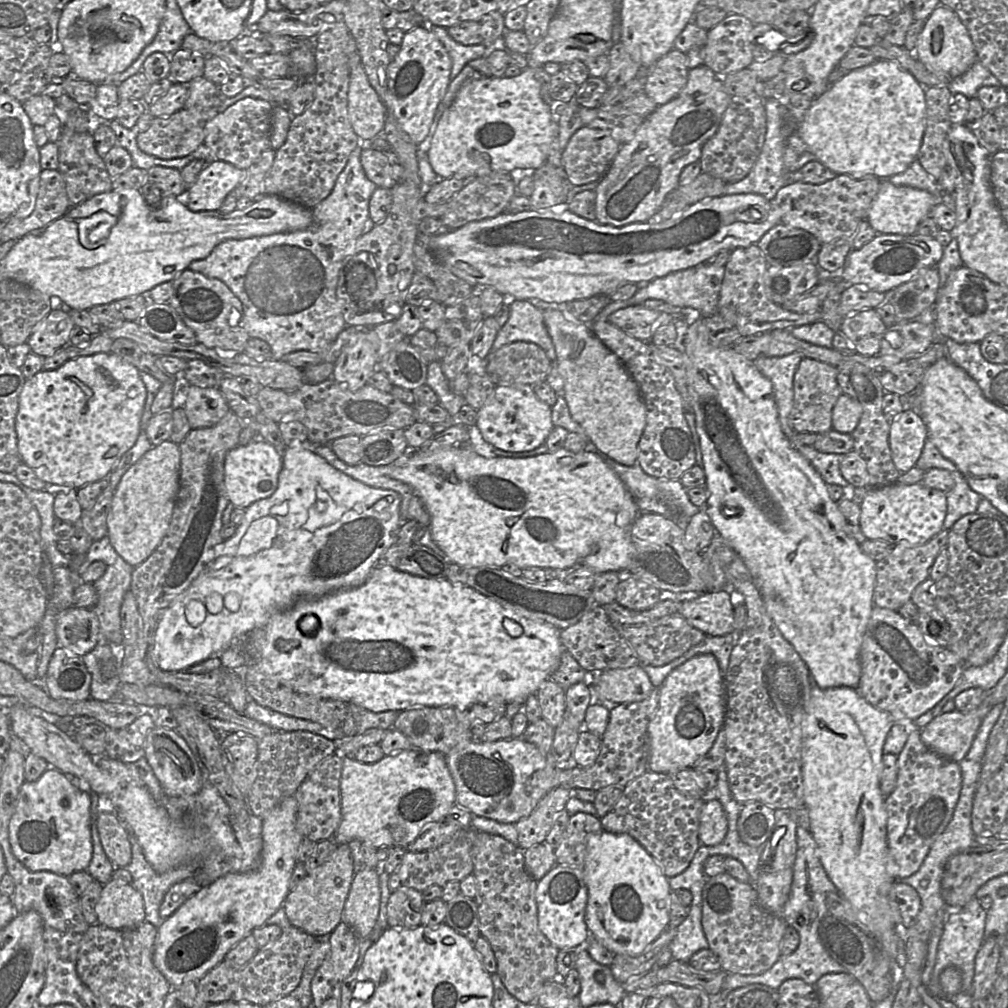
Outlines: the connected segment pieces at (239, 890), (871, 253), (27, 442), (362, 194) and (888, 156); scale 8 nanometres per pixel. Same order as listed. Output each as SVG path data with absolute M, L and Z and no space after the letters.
M290 796L282 800L262 818L262 850L259 866L246 873L228 873L201 887L157 928L154 964L172 988L188 982L197 982L224 960L225 955L245 936L272 916L284 904L291 891L289 881L297 863L298 847L303 839L296 827L297 800Z
M877 234L862 248L851 250L839 274L846 285L858 285L887 293L910 281L921 269L936 267L943 256L943 251L944 247L935 237L918 234Z
M96 353L70 359L54 370L41 370L26 379L19 396L15 419L18 451L23 463L31 467L46 484L47 490L79 489L107 479L120 458L136 442L141 432L146 388L139 370L112 353Z
M358 137L358 146L351 153L332 192L312 208L313 224L300 231L276 233L242 240L230 239L218 244L204 259L190 263L188 269L225 283L240 300L244 312L244 328L249 338L267 342L271 358L281 358L299 350L321 350L328 347L347 326L342 315L341 303L336 296L338 276L345 256L349 255L369 216L369 202L377 186L370 181L361 164L361 152L371 147L371 140Z
M877 59L868 66L849 71L831 85L805 112L796 132L806 144L806 151L837 175L846 174L854 179L876 177L881 181L903 173L917 160L925 127L925 87L896 62Z

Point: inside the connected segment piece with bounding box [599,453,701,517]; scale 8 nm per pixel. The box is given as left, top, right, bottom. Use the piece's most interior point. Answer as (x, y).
(648, 492)

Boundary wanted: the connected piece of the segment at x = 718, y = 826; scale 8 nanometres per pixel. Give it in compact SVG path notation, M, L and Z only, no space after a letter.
M707 796L700 812L698 835L702 845L715 846L725 838L728 820L721 803Z

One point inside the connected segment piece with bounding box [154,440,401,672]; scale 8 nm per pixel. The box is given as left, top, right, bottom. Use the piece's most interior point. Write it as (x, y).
(329, 530)

